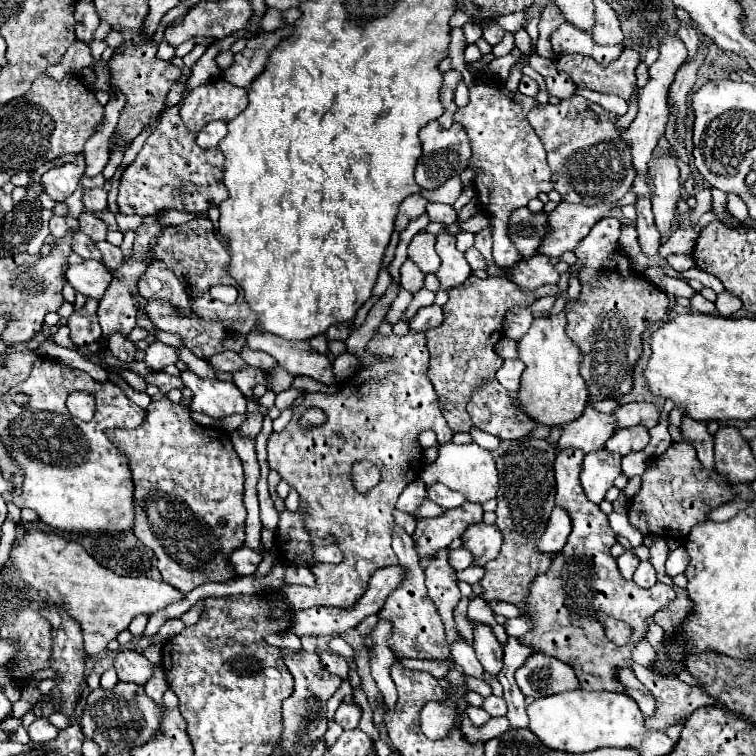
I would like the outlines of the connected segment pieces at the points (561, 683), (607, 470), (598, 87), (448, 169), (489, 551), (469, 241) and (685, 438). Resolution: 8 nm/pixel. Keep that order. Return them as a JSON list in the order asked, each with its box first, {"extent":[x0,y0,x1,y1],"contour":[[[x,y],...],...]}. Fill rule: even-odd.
[{"extent":[514,652,580,698],"contour":[[[542,652],[530,654],[530,658],[526,658],[526,662],[516,670],[514,678],[520,692],[530,698],[580,688],[572,666],[566,666]]]},{"extent":[580,448,622,504],"contour":[[[606,448],[586,454],[580,480],[590,502],[600,504],[604,500],[606,490],[610,490],[614,480],[622,474],[620,460],[622,460],[620,454],[608,452]]]},{"extent":[556,50,640,100],"contour":[[[624,50],[616,62],[606,66],[582,54],[566,54],[556,60],[558,70],[566,72],[578,88],[618,94],[624,100],[628,100],[636,88],[634,70],[638,62],[640,54],[636,50]]]},{"extent":[416,120,470,190],"contour":[[[434,120],[420,130],[420,140],[422,140],[422,148],[424,148],[424,152],[418,160],[418,166],[416,166],[416,182],[420,184],[420,188],[426,188],[426,190],[440,188],[448,178],[458,176],[462,170],[468,168],[470,142],[468,142],[462,126],[452,124],[452,128],[442,130],[440,124]]]},{"extent":[462,524,502,566],"contour":[[[476,524],[462,534],[462,548],[470,550],[476,566],[484,566],[488,560],[492,560],[502,546],[502,534],[498,534],[496,526]]]},{"extent":[456,232,475,253],"contour":[[[460,232],[456,235],[456,246],[458,250],[465,253],[474,245],[475,235],[469,232]]]},{"extent":[680,416,714,470],"contour":[[[682,416],[680,430],[682,430],[682,442],[688,442],[696,448],[702,466],[714,470],[714,436],[708,432],[706,424]]]}]

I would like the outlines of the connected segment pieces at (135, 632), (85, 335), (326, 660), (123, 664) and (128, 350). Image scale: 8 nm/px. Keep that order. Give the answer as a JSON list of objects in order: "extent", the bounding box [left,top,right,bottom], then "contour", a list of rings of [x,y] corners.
[{"extent":[128,615,148,636],"contour":[[[138,615],[131,622],[128,627],[128,630],[133,636],[142,636],[147,623],[148,617],[146,615]]]},{"extent":[68,300,102,344],"contour":[[[86,300],[86,306],[70,316],[68,328],[70,328],[70,340],[74,344],[92,344],[100,340],[102,330],[98,324],[96,310],[98,310],[98,300]]]},{"extent":[320,652,348,680],"contour":[[[320,652],[320,664],[326,672],[330,672],[334,676],[340,676],[342,680],[348,678],[348,664],[342,656],[332,654],[332,652]]]},{"extent":[114,650,154,684],"contour":[[[122,650],[114,658],[114,668],[118,678],[124,682],[146,684],[154,672],[154,664],[150,664],[140,652],[136,650]]]},{"extent":[108,334,136,362],"contour":[[[112,334],[110,340],[108,340],[108,350],[122,362],[132,362],[134,360],[134,354],[136,354],[136,344],[132,340],[128,340],[126,334]]]}]

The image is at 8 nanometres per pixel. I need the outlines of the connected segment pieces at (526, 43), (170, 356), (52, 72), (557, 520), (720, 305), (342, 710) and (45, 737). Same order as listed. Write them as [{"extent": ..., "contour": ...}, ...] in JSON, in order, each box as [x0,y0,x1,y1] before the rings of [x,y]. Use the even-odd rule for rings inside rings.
[{"extent":[514,28,530,54],"contour":[[[524,28],[514,34],[514,44],[516,44],[516,48],[518,48],[522,54],[528,54],[528,52],[530,52],[530,36],[528,36],[528,32],[526,32]]]},{"extent":[144,340,178,372],"contour":[[[154,340],[150,344],[150,348],[146,350],[144,362],[148,362],[148,366],[152,366],[156,372],[160,372],[168,364],[176,364],[178,362],[178,350],[172,348],[172,346],[168,346],[168,344],[162,344],[162,342]]]},{"extent":[45,40,94,80],"contour":[[[74,40],[61,61],[56,65],[49,66],[45,73],[56,80],[61,80],[66,74],[76,74],[82,68],[92,66],[92,64],[94,64],[94,60],[90,56],[90,48],[84,42]]]},{"extent":[538,506,572,554],"contour":[[[556,506],[552,510],[552,516],[550,516],[550,522],[548,522],[548,528],[546,532],[542,534],[540,542],[538,542],[538,550],[546,552],[546,554],[556,554],[564,548],[566,540],[568,540],[568,534],[572,530],[572,520],[570,520],[570,514],[566,510],[562,510],[560,506]]]},{"extent":[716,290,742,316],"contour":[[[726,290],[722,292],[722,294],[718,294],[718,300],[716,300],[716,310],[718,310],[718,314],[720,316],[732,316],[736,310],[740,310],[742,308],[742,302],[736,298],[736,296],[732,296],[732,294],[728,294]]]},{"extent":[334,704,360,730],"contour":[[[340,704],[334,720],[342,726],[342,730],[354,730],[360,722],[360,708],[356,704]]]},{"extent":[28,718,58,742],"contour":[[[36,718],[30,728],[28,734],[32,738],[32,742],[50,742],[58,736],[58,728],[54,724],[48,722],[48,718]]]}]

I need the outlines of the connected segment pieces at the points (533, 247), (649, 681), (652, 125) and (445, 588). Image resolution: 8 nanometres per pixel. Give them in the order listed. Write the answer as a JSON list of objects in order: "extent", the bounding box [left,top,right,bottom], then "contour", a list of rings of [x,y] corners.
[{"extent":[508,206,546,258],"contour":[[[526,206],[514,210],[508,220],[508,234],[522,258],[532,258],[546,238],[546,212],[530,212]]]},{"extent":[632,664,716,732],"contour":[[[632,664],[632,672],[656,698],[656,712],[644,722],[646,730],[666,732],[666,728],[680,724],[694,710],[716,704],[716,698],[706,694],[700,686],[690,686],[676,678],[654,674],[640,664]]]},{"extent":[620,34,688,174],"contour":[[[674,34],[664,38],[660,42],[660,58],[650,66],[650,82],[638,90],[638,116],[628,126],[628,130],[620,134],[620,140],[626,142],[632,150],[632,166],[634,166],[636,174],[646,174],[648,162],[652,158],[652,150],[654,150],[658,138],[666,130],[666,122],[668,122],[666,94],[670,90],[670,82],[674,82],[674,70],[678,70],[678,66],[686,60],[686,56],[688,56],[686,46],[682,46],[682,42]]]},{"extent":[426,550,460,644],"contour":[[[440,550],[428,564],[426,572],[426,588],[430,598],[436,602],[445,627],[446,640],[452,644],[459,637],[458,627],[454,621],[453,611],[460,602],[460,590],[454,580],[454,570],[448,564],[448,550]]]}]

